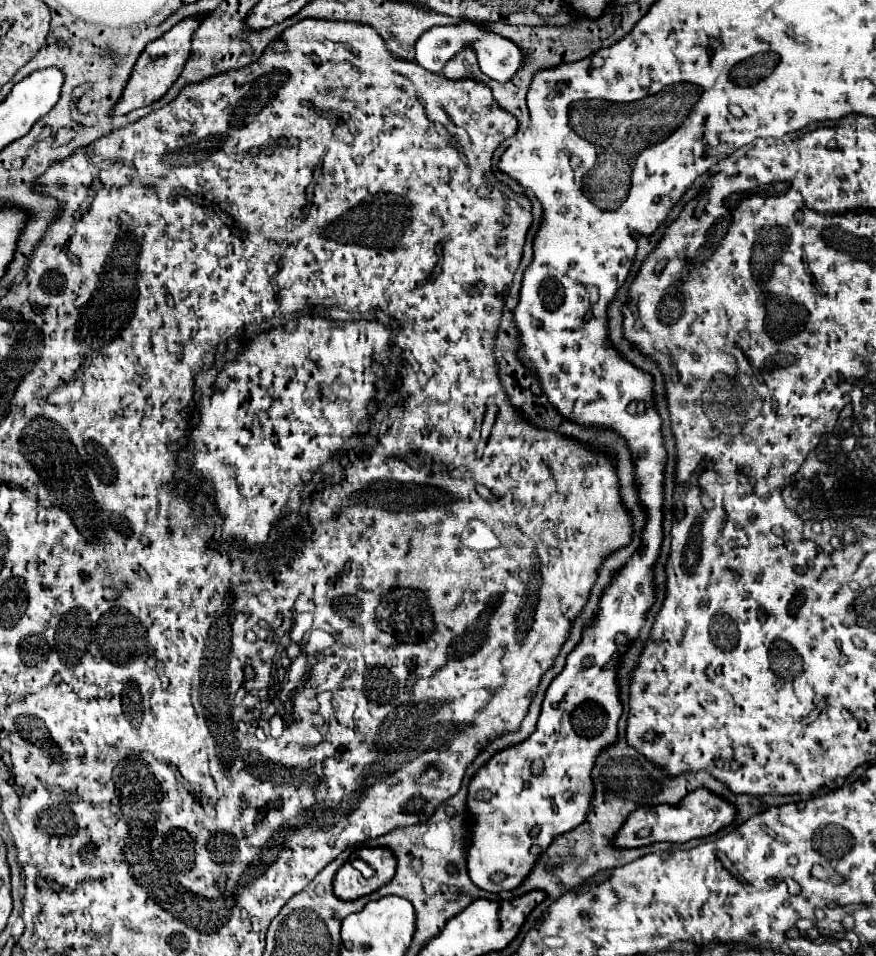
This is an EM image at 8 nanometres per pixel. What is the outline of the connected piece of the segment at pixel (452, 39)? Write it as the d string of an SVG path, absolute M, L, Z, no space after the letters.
M459 21L457 25L431 27L415 43L415 61L421 67L425 67L427 71L441 73L443 65L449 59L453 59L465 47L471 47L475 51L481 71L489 79L495 79L495 81L499 81L499 79L503 79L503 81L511 79L517 73L517 69L521 67L521 61L523 61L523 53L519 51L519 47L513 41L509 41L509 39L505 39L505 37L501 37L501 35L485 29L485 27L481 27L481 23L477 23L477 21Z

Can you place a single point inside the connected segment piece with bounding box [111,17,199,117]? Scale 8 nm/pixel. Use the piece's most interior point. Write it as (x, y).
(161, 63)

